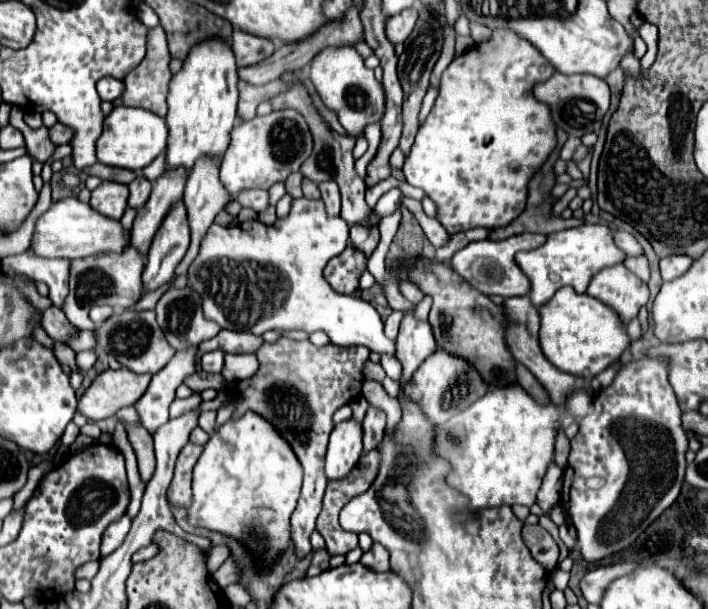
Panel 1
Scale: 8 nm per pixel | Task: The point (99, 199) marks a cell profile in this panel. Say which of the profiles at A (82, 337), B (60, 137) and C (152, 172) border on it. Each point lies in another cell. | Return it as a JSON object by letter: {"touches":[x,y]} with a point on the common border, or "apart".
{"A":"apart","B":"apart","C":"apart"}

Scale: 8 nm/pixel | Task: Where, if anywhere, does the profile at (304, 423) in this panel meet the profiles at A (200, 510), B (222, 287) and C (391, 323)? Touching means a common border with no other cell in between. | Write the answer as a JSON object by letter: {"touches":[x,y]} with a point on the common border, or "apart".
{"A":{"touches":[293,454]},"B":{"touches":[350,346]},"C":"apart"}

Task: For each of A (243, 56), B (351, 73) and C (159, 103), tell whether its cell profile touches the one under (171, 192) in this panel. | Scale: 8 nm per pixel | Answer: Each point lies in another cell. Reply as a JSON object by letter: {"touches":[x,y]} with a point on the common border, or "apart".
{"A":"apart","B":"apart","C":"apart"}

